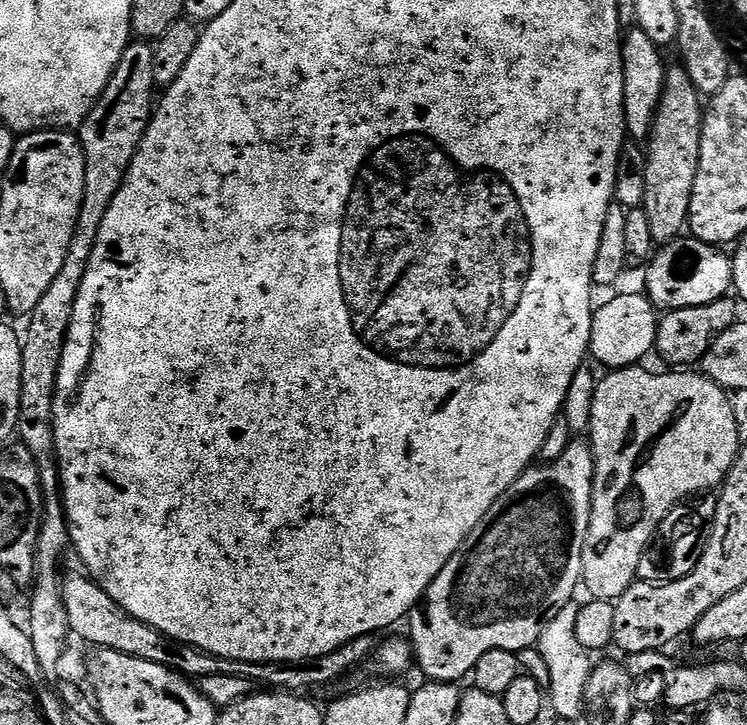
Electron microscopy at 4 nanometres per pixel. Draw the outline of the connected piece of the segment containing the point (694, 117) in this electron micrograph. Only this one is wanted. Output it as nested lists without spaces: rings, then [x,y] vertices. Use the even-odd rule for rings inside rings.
[[[677,66],[677,68],[669,67],[664,74],[664,97],[660,100],[660,105],[656,111],[656,118],[652,121],[652,130],[646,141],[646,162],[645,162],[645,198],[643,203],[644,213],[646,218],[650,218],[650,234],[653,241],[657,245],[663,246],[665,244],[672,243],[685,231],[688,223],[688,211],[690,210],[690,198],[692,197],[692,191],[694,190],[694,178],[698,174],[698,162],[700,161],[700,143],[702,142],[702,134],[704,133],[704,113],[706,111],[705,105],[702,103],[702,96],[697,92],[694,83],[690,80],[690,75],[687,74],[687,70],[683,66]]]

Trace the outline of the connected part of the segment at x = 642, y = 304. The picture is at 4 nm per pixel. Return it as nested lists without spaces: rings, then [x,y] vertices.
[[[624,292],[592,313],[592,347],[591,359],[605,364],[605,369],[631,368],[639,365],[640,360],[656,347],[656,330],[658,327],[658,309],[647,295],[636,292]]]

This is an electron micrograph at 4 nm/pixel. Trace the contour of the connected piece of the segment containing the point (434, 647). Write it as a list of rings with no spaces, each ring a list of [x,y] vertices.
[[[573,439],[566,446],[566,454],[552,464],[541,463],[520,475],[518,482],[493,504],[492,517],[483,531],[452,555],[424,593],[422,603],[412,609],[406,620],[407,635],[415,667],[420,667],[429,681],[460,682],[463,676],[464,679],[471,677],[474,666],[478,666],[478,658],[490,654],[490,650],[510,650],[519,654],[525,648],[539,645],[542,630],[558,618],[566,605],[573,603],[575,596],[572,595],[582,584],[582,550],[590,530],[594,478],[592,449],[580,440],[583,439]]]

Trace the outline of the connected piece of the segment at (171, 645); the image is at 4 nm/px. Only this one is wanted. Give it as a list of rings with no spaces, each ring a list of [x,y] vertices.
[[[72,572],[63,577],[63,595],[66,614],[69,615],[69,629],[71,635],[77,636],[80,640],[92,644],[93,649],[105,648],[106,650],[118,650],[122,654],[130,654],[134,658],[142,658],[146,662],[158,662],[158,666],[166,666],[171,672],[178,672],[181,676],[199,678],[201,676],[213,676],[214,674],[226,674],[226,678],[246,678],[254,686],[263,686],[268,690],[279,690],[281,692],[294,692],[297,694],[312,694],[315,688],[326,688],[330,684],[336,684],[343,676],[348,676],[359,664],[364,664],[373,659],[378,647],[378,640],[375,635],[354,638],[346,642],[346,646],[338,646],[330,654],[322,654],[322,658],[302,658],[302,662],[238,662],[230,658],[218,658],[214,654],[204,652],[200,648],[190,646],[186,642],[180,642],[154,630],[146,622],[134,618],[114,600],[106,590],[102,590],[95,580],[87,575]]]

